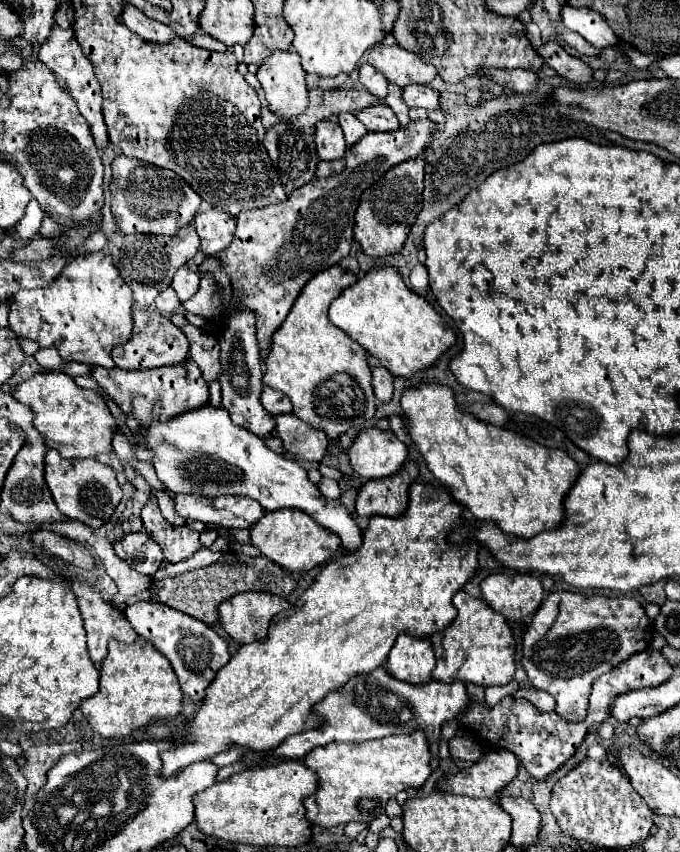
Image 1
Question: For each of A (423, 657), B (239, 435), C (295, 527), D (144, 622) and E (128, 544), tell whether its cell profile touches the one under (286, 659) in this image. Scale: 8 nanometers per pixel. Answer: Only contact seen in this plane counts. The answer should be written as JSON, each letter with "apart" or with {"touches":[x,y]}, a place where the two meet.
{"A":{"touches":[397,637]},"B":{"touches":[359,545]},"C":{"touches":[329,560]},"D":{"touches":[215,677]},"E":"apart"}

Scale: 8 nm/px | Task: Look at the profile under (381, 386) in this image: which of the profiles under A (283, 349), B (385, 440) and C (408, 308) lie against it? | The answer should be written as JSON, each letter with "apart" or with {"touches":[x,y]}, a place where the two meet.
{"A":{"touches":[371,383]},"B":"apart","C":{"touches":[383,366]}}

